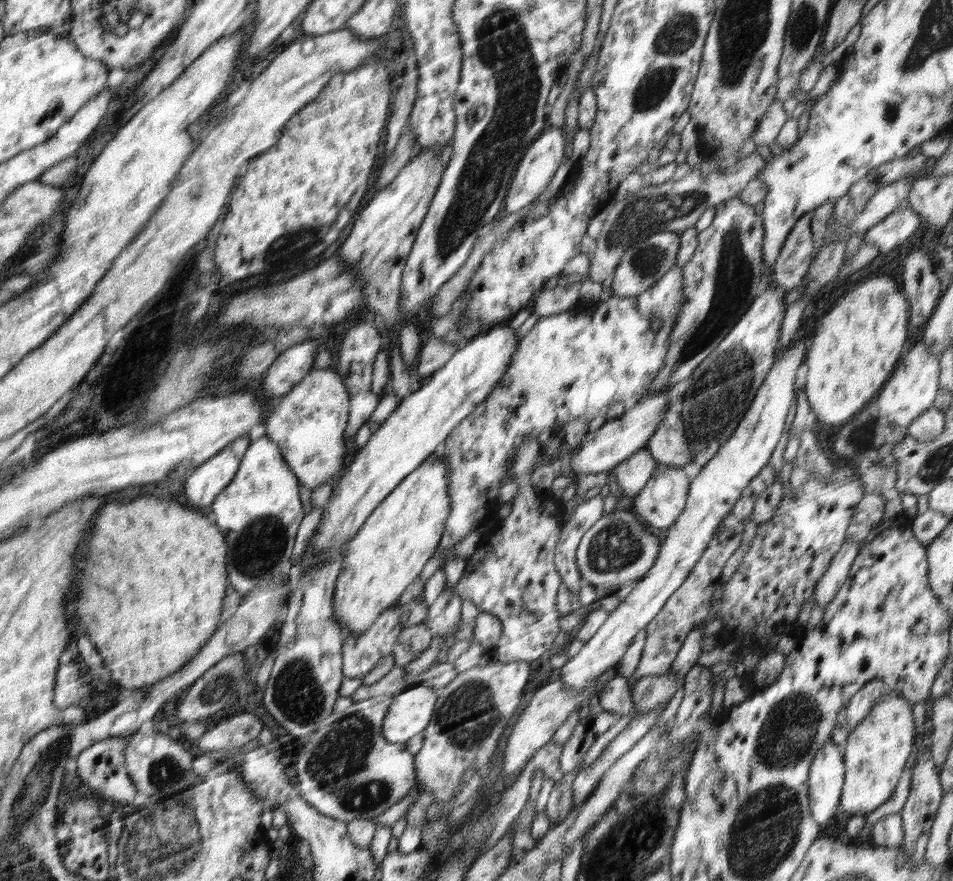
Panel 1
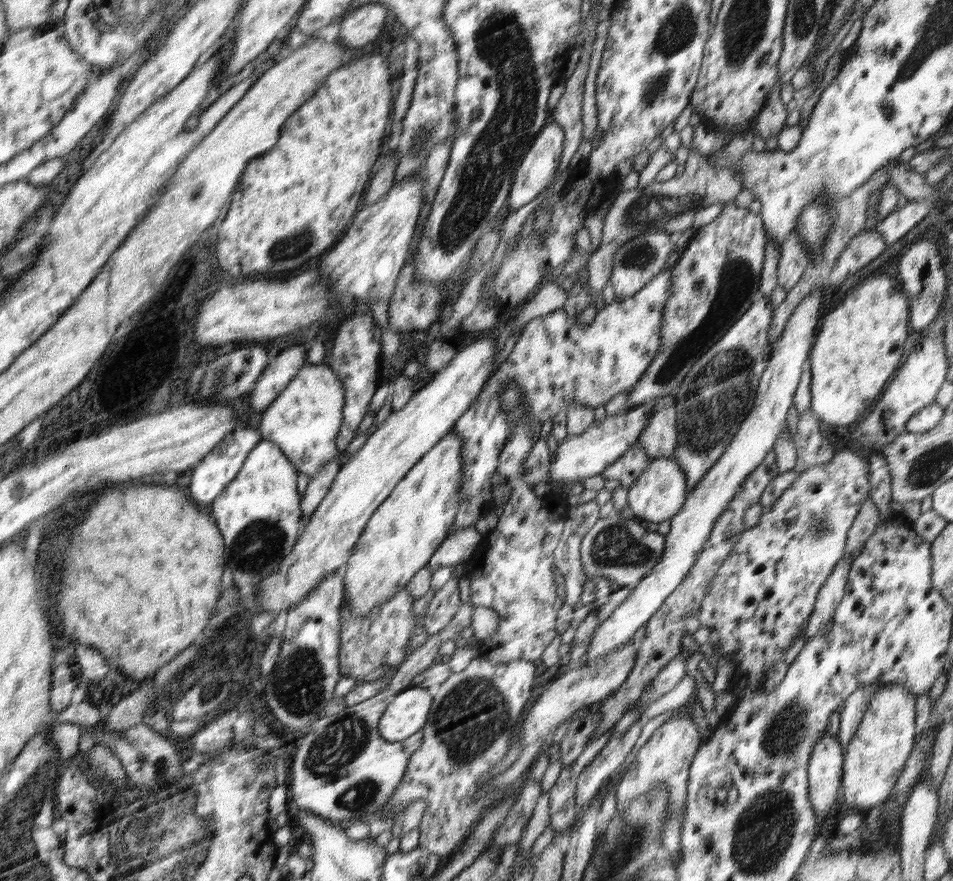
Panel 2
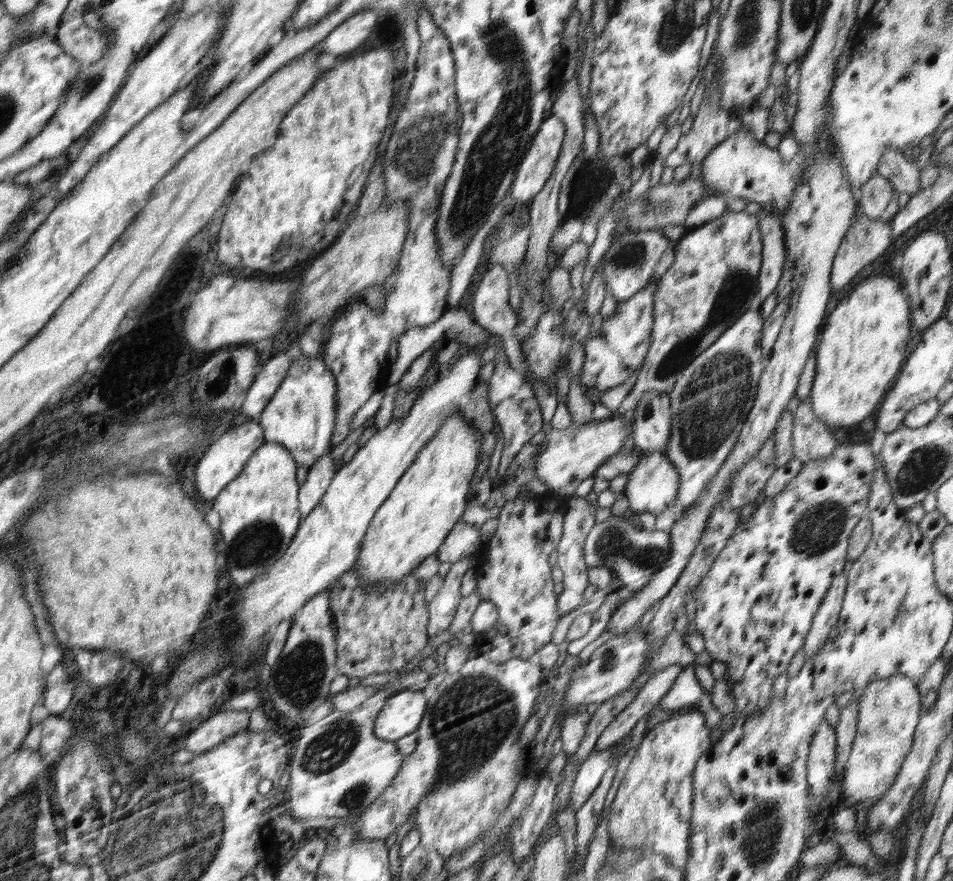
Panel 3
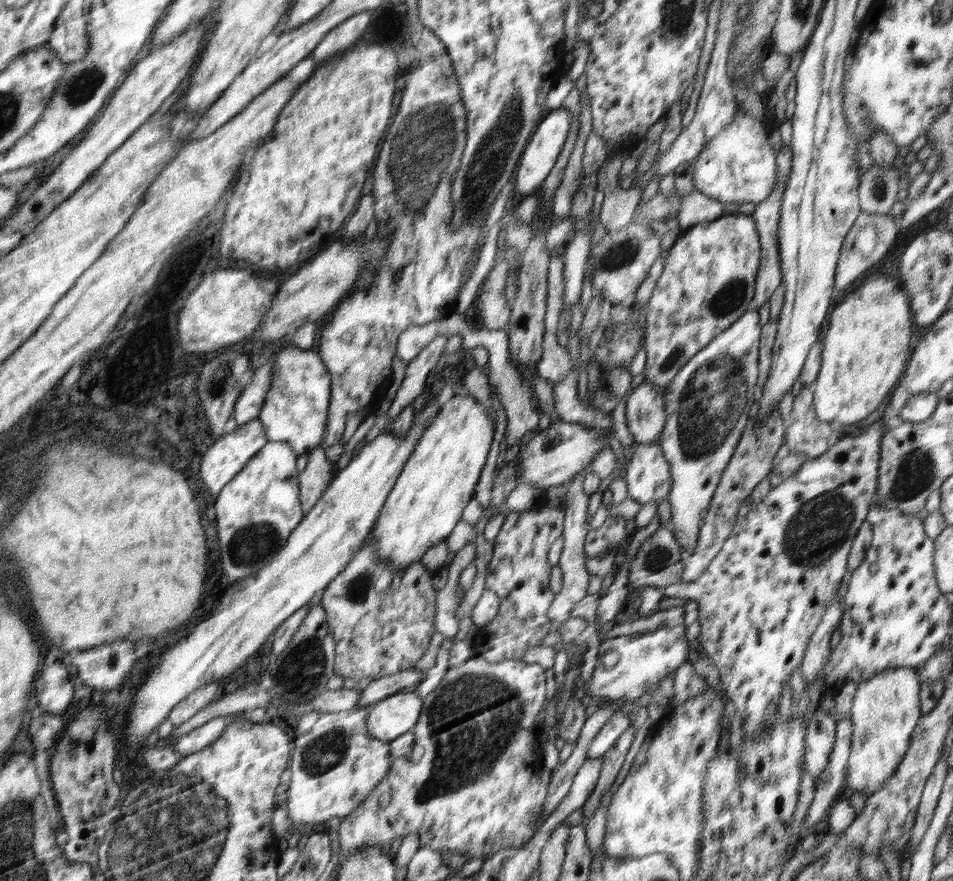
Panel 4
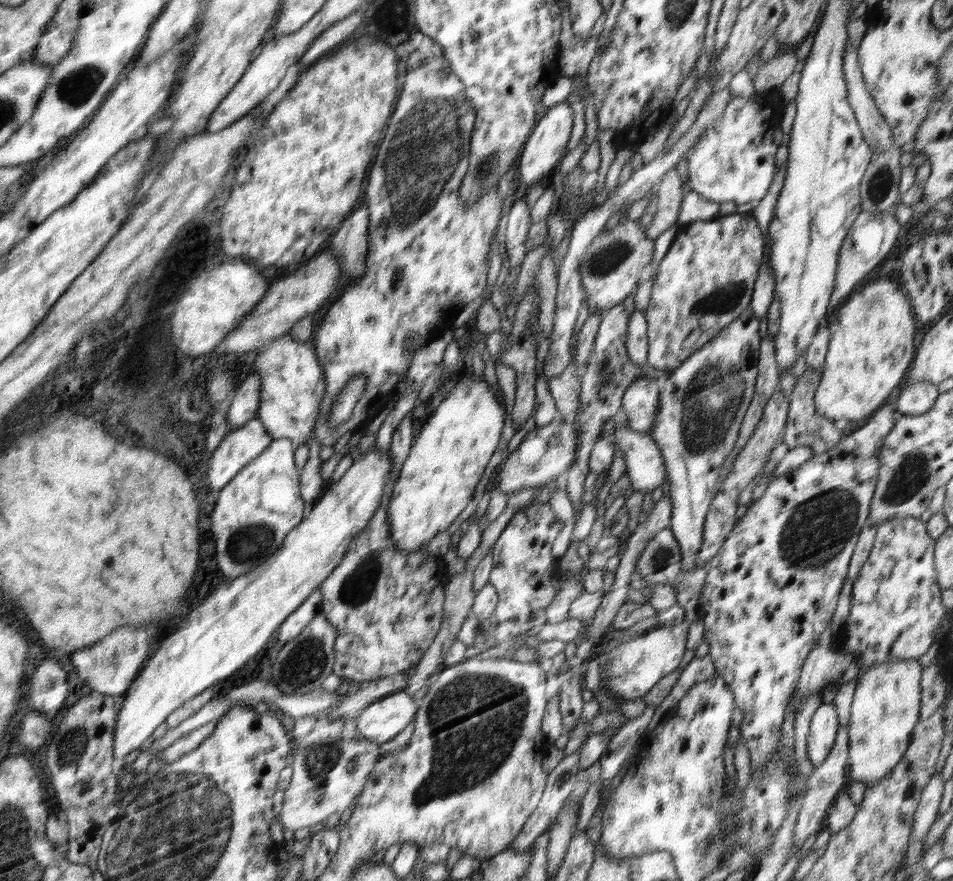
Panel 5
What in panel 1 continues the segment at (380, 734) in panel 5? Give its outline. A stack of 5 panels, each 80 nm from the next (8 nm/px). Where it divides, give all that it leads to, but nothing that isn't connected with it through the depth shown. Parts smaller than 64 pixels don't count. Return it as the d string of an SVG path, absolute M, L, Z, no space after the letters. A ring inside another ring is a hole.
M415 683L413 686L406 688L401 694L394 695L394 700L392 700L388 713L386 713L383 720L383 737L388 742L406 744L406 741L410 740L412 736L423 732L428 726L435 708L437 694L434 691L435 689L431 689L429 686Z

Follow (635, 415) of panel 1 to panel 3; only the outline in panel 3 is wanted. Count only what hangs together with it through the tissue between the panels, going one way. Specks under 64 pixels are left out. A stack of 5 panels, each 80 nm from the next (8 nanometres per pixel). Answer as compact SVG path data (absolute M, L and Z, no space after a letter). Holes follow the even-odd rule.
M628 416L609 417L580 427L571 423L569 428L560 431L552 428L543 438L535 458L537 477L551 488L551 492L563 491L563 497L567 499L584 479L592 476L605 460L623 448L630 429Z

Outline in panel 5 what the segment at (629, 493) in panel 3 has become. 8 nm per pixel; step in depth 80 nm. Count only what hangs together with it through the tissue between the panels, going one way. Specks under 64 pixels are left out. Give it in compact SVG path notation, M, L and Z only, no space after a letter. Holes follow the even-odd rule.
M627 420L616 425L616 449L624 454L626 473L630 478L632 490L644 495L665 484L667 470L660 448L654 439L644 432L632 430Z

